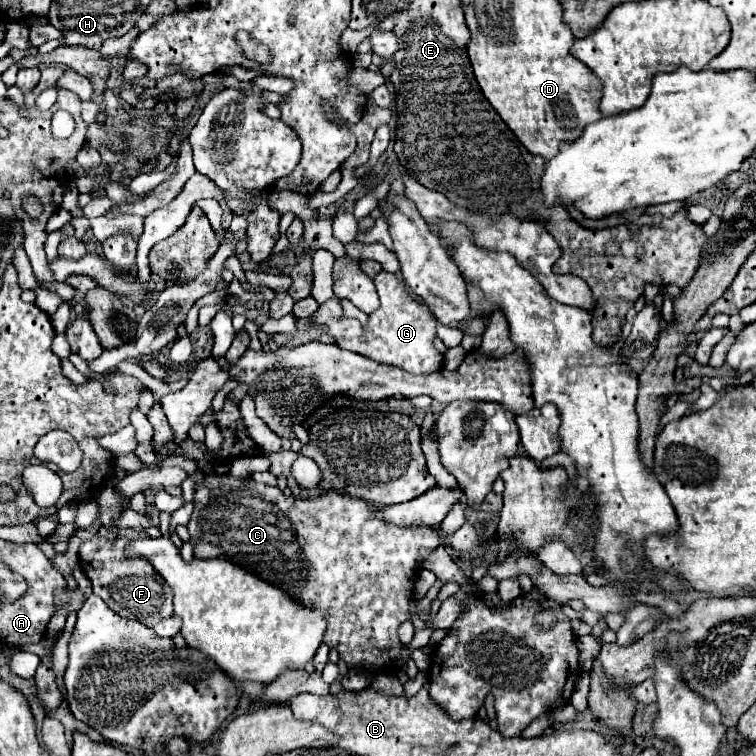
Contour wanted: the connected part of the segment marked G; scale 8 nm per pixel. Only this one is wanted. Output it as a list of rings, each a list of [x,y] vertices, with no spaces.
[[[383,270],[373,278],[373,282],[377,286],[381,306],[373,314],[369,314],[369,320],[365,326],[361,326],[359,320],[339,320],[341,304],[337,298],[321,304],[319,310],[311,316],[313,322],[325,324],[327,334],[343,350],[357,352],[379,364],[395,366],[409,374],[433,374],[437,370],[441,370],[445,356],[441,352],[437,352],[437,348],[433,346],[433,336],[435,336],[433,314],[425,306],[419,306],[413,298],[409,298],[409,292],[405,290],[405,286],[401,284],[401,280],[395,274],[389,274]]]

